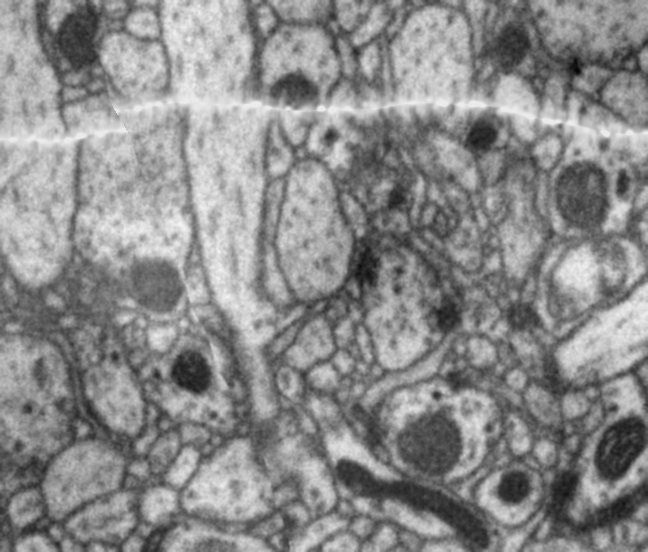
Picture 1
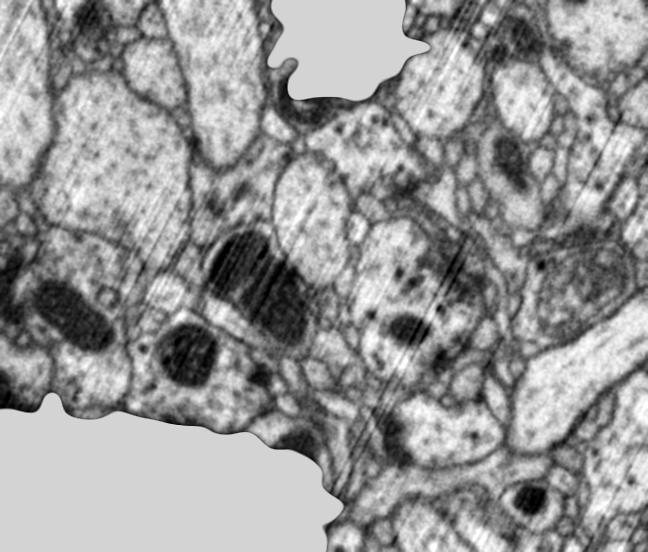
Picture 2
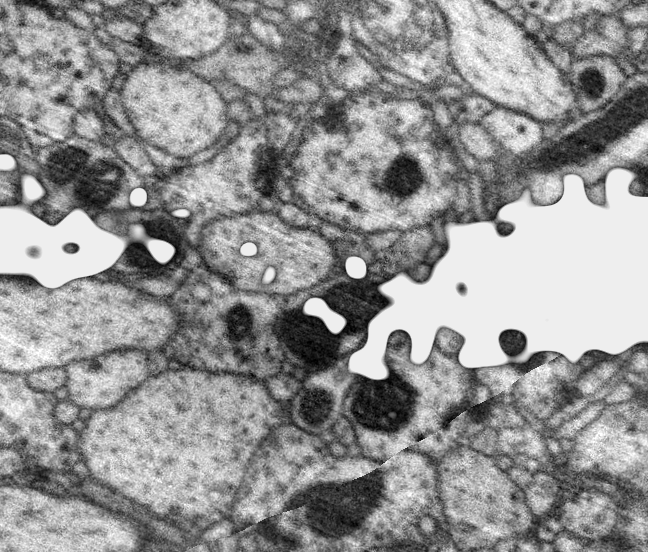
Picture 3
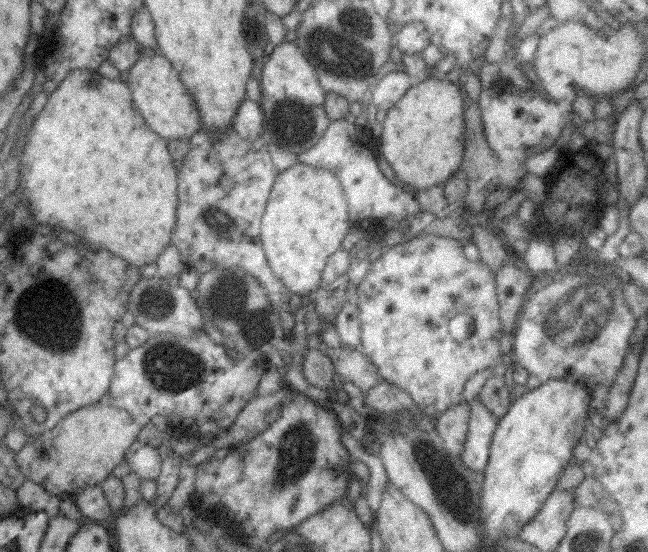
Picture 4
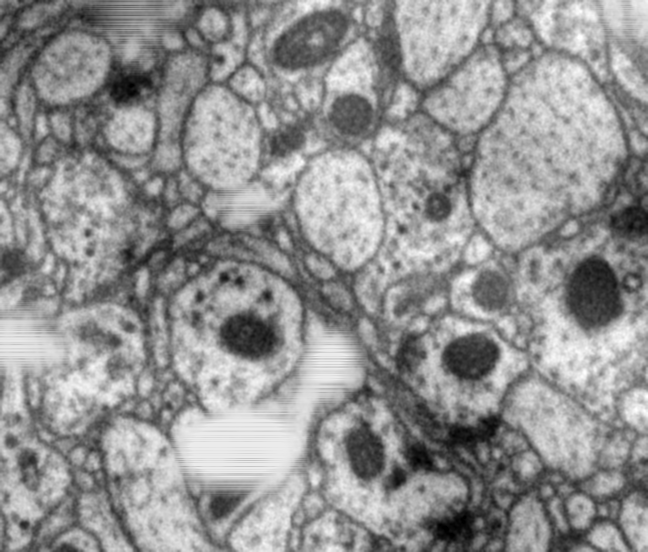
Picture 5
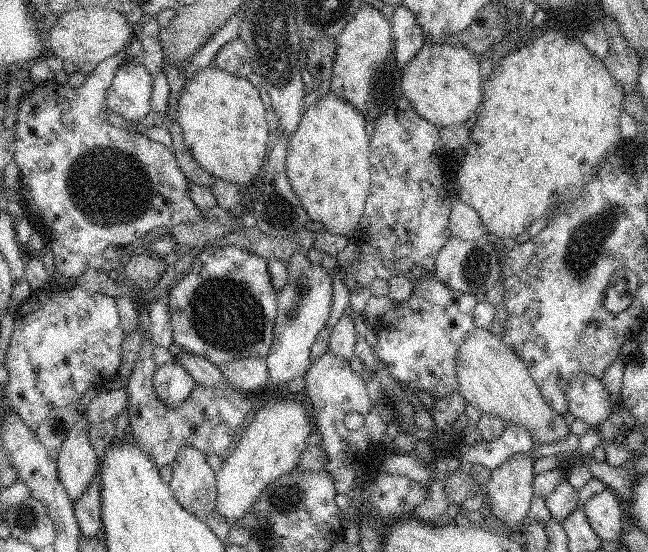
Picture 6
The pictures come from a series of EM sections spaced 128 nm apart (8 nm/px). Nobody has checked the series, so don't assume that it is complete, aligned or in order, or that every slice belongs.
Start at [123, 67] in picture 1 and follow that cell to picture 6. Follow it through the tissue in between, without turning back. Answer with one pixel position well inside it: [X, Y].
[443, 83]

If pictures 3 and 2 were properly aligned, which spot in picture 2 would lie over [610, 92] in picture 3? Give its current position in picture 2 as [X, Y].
[533, 520]

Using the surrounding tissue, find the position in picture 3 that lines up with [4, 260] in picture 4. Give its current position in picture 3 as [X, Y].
[273, 536]

